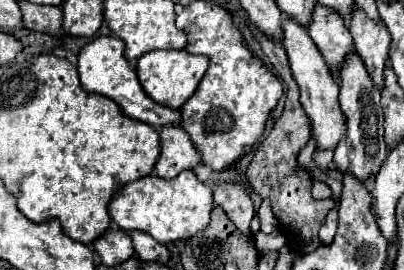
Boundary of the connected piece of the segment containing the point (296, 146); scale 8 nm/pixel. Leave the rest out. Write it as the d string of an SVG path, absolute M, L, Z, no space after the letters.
M249 24L255 40L261 44L265 56L277 70L279 78L287 86L287 100L281 118L275 122L271 134L261 142L259 150L255 152L249 168L247 168L247 180L251 182L253 190L259 192L261 198L271 198L273 204L273 214L279 218L279 222L291 230L295 238L317 238L319 228L323 226L329 210L333 208L333 200L315 200L311 196L311 176L309 174L299 174L299 164L297 156L301 148L307 144L311 138L311 126L309 126L309 116L305 114L301 102L299 102L299 86L293 82L289 64L287 64L287 54L279 42L273 42L273 38L265 36L255 24Z

